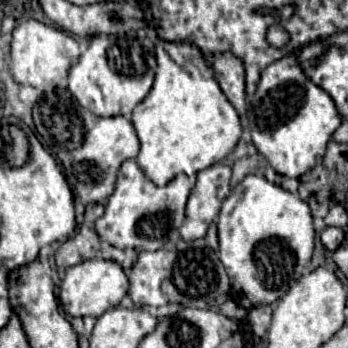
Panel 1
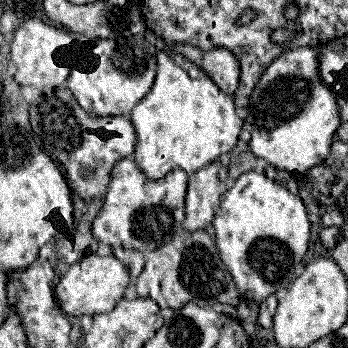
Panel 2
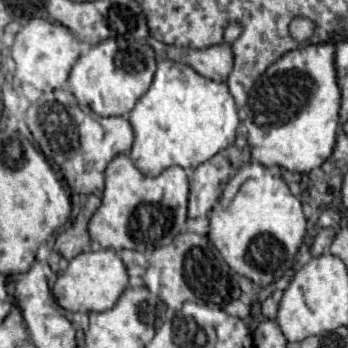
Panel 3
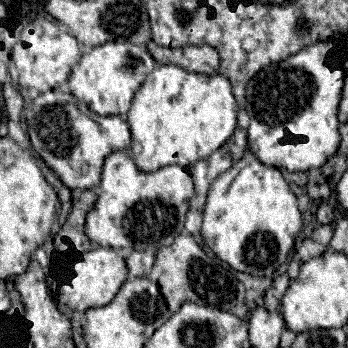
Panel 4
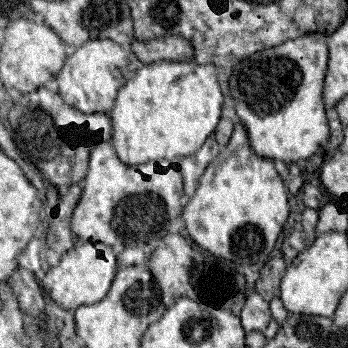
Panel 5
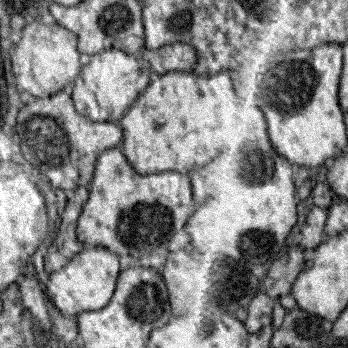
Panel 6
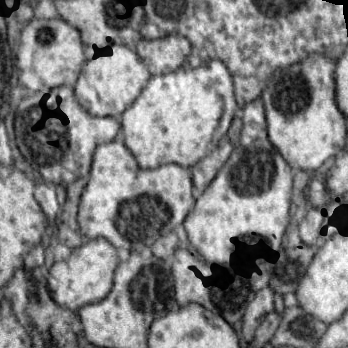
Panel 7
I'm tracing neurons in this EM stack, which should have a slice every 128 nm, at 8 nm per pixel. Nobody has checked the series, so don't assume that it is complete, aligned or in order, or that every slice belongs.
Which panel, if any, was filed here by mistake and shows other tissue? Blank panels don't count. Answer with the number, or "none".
none

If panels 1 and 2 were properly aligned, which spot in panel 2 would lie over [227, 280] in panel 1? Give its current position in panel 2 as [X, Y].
[227, 280]

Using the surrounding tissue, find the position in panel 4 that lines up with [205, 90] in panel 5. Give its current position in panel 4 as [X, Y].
[219, 97]

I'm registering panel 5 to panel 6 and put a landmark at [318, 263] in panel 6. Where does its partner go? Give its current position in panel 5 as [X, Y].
[308, 258]

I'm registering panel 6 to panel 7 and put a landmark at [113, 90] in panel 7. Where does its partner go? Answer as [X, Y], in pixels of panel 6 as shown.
[111, 96]

